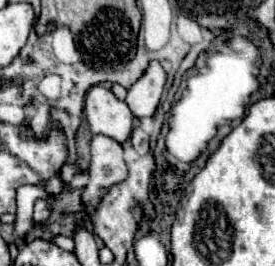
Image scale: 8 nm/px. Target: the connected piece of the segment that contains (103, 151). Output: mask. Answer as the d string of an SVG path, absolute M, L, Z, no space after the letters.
M93 136L91 140L91 180L81 194L81 202L85 206L83 214L91 216L91 208L99 204L103 192L107 188L123 182L127 178L127 164L123 160L123 146L109 136Z

